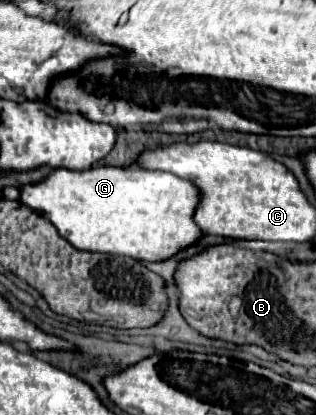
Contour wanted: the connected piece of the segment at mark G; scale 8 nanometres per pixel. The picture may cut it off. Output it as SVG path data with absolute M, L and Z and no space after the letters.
M94 167L86 171L54 169L42 183L22 187L20 201L52 221L64 239L84 251L128 255L138 261L166 261L196 245L204 237L200 227L194 223L200 189L188 179L180 179L164 171L150 171L142 167Z

